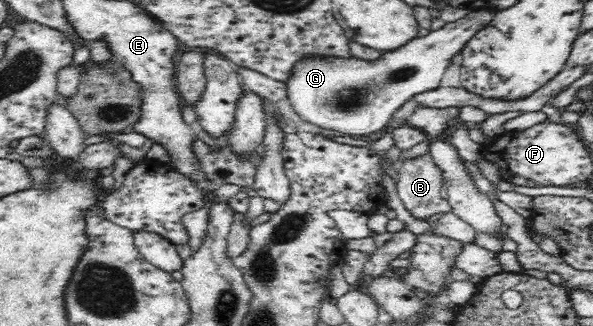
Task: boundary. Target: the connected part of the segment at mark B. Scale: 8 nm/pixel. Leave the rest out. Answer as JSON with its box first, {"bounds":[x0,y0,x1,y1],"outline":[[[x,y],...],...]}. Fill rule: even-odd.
{"bounds":[397,152,452,221],"outline":[[[429,152],[415,159],[405,159],[397,166],[397,192],[413,217],[425,221],[435,213],[452,211],[448,200],[441,196],[444,185],[441,172]]]}

